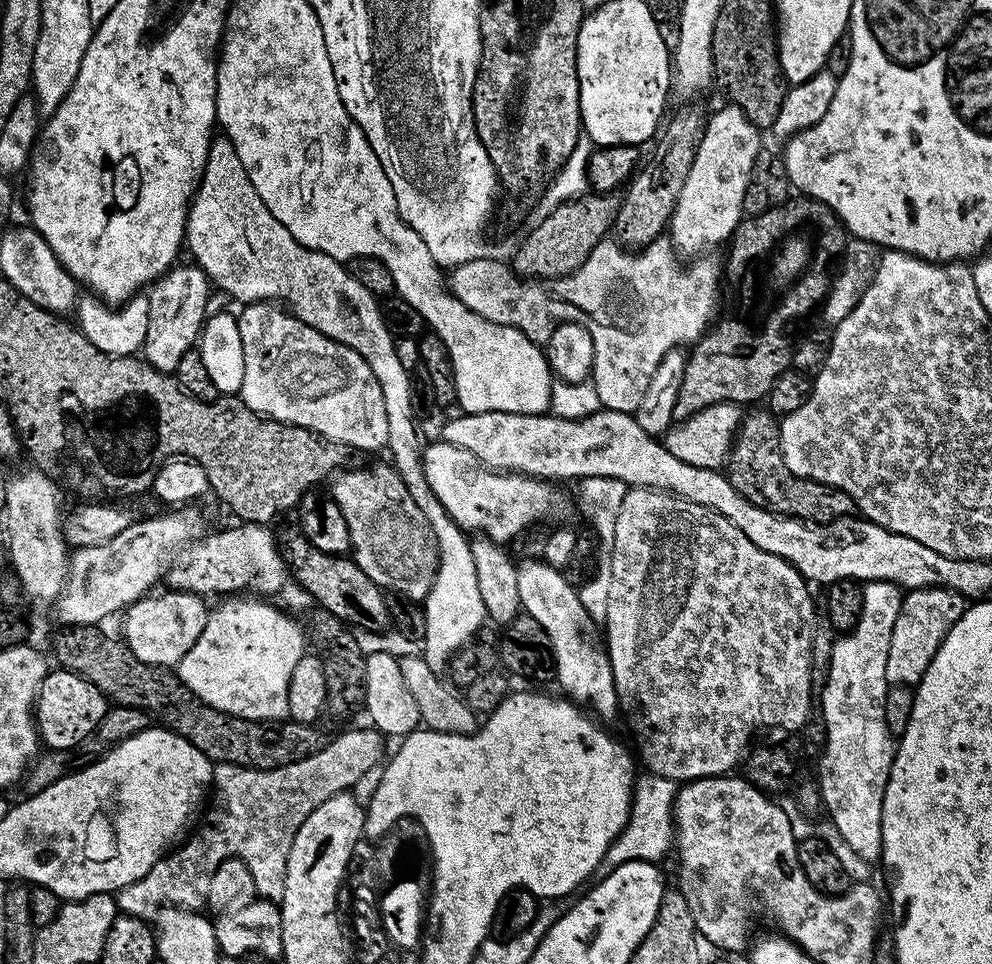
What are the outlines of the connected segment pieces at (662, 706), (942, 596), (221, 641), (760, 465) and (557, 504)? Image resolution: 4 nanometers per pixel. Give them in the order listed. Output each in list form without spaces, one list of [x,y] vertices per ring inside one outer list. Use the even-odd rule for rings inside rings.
[[[629,487],[627,489],[620,508],[616,509],[614,538],[610,545],[610,551],[612,551],[612,557],[606,560],[606,567],[610,570],[610,598],[606,598],[606,618],[602,622],[602,628],[604,628],[605,638],[608,639],[606,651],[614,674],[618,708],[622,716],[628,719],[628,724],[632,727],[633,734],[636,735],[637,749],[635,748],[635,751],[638,753],[639,763],[641,760],[656,776],[665,776],[668,780],[680,780],[679,782],[701,780],[707,776],[722,776],[731,773],[735,769],[732,767],[736,763],[737,767],[745,759],[750,748],[748,743],[752,740],[752,731],[755,728],[785,728],[786,731],[794,731],[795,733],[803,727],[808,720],[808,712],[812,708],[810,706],[810,678],[814,674],[814,668],[812,668],[812,639],[816,636],[816,608],[812,605],[811,594],[808,593],[808,588],[810,589],[809,581],[801,576],[798,569],[790,566],[790,562],[786,562],[774,554],[766,554],[766,550],[758,550],[758,546],[754,546],[754,542],[750,542],[750,538],[746,538],[746,534],[742,534],[742,530],[738,530],[738,526],[734,526],[734,522],[722,518],[722,514],[718,514],[712,508],[702,506],[698,502],[690,502],[684,496],[675,496],[673,492],[659,492],[656,488]]]
[[[913,588],[904,592],[904,601],[894,622],[894,634],[890,634],[890,650],[886,654],[889,685],[919,684],[922,674],[926,674],[926,666],[934,662],[938,646],[942,646],[946,634],[950,634],[954,622],[962,618],[965,607],[966,598],[961,592],[949,588]]]
[[[228,598],[225,604],[213,607],[208,614],[206,630],[198,634],[198,642],[190,646],[186,658],[175,665],[174,671],[181,682],[202,702],[231,716],[251,720],[283,720],[288,716],[290,674],[306,654],[306,632],[284,612],[260,598]]]
[[[768,410],[752,412],[743,417],[740,430],[732,442],[732,451],[726,461],[728,480],[750,502],[759,508],[769,508],[780,516],[792,516],[796,520],[806,520],[810,524],[828,524],[857,511],[856,503],[846,494],[829,484],[817,480],[807,480],[786,466],[780,452],[780,426],[777,417]]]
[[[445,440],[428,443],[421,451],[423,473],[450,518],[468,534],[488,536],[498,545],[507,545],[511,536],[527,530],[539,520],[563,521],[568,496],[563,487],[518,472],[498,472],[484,467],[474,454]]]

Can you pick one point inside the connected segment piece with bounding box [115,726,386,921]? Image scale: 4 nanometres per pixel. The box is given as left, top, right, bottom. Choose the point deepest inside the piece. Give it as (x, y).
(254, 815)

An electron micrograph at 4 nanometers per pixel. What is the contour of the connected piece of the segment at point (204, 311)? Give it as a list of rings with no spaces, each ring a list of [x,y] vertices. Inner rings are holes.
[[[181,263],[168,269],[147,289],[150,322],[146,322],[146,338],[142,356],[147,363],[153,364],[159,372],[175,373],[182,354],[186,354],[199,341],[200,330],[209,315],[208,275],[195,263]]]

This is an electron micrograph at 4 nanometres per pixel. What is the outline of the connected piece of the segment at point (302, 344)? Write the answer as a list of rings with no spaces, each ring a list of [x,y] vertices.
[[[276,302],[245,304],[238,312],[238,334],[242,334],[242,355],[246,357],[246,374],[239,397],[250,410],[283,424],[293,424],[318,432],[328,440],[338,440],[349,449],[372,452],[388,442],[386,405],[382,403],[382,386],[374,378],[374,370],[350,346],[342,346],[326,334],[306,326]]]

